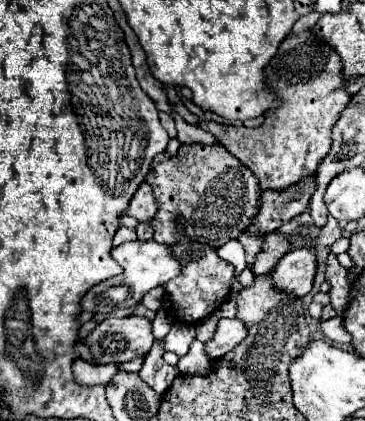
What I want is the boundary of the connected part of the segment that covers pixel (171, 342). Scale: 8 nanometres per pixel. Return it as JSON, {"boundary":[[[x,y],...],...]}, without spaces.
{"boundary":[[[174,323],[170,333],[164,337],[164,349],[174,351],[176,355],[186,355],[192,341],[196,339],[196,329],[190,323]]]}

